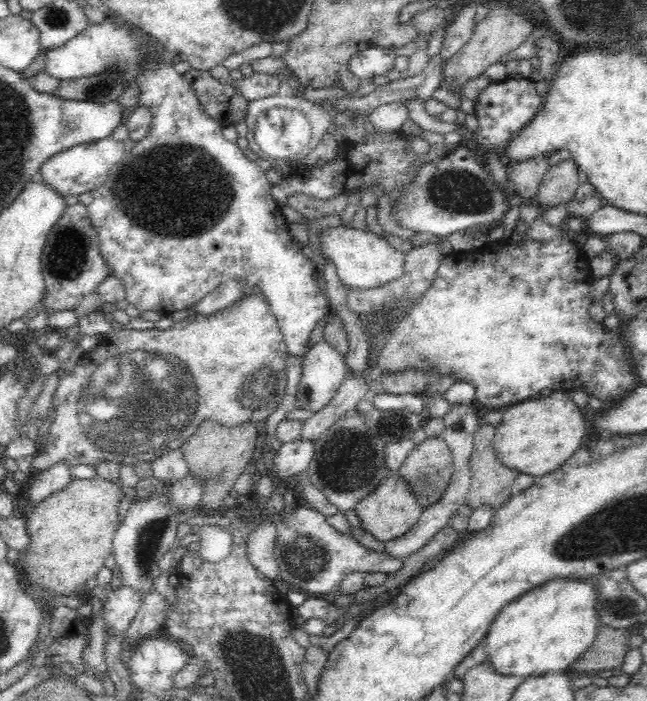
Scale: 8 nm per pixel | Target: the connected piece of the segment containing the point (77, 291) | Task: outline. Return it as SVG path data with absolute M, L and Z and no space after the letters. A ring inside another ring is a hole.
M82 202L68 205L52 227L42 252L41 269L45 280L44 304L49 314L58 310L74 310L86 294L95 292L98 285L111 274L100 251L98 231L90 220L87 206Z

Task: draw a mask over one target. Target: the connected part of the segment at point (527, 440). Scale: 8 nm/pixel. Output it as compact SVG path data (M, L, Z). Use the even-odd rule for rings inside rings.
M552 391L548 396L537 396L514 403L506 409L502 421L496 424L493 444L498 461L506 467L516 468L520 473L530 474L534 477L552 473L580 449L585 436L590 432L590 426L586 422L589 418L584 418L582 412L585 411L578 409L568 391Z

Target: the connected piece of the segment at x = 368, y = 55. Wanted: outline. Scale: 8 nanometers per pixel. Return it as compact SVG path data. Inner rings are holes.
M370 48L350 58L348 69L360 80L372 79L373 76L384 75L386 70L394 67L396 57L393 48Z

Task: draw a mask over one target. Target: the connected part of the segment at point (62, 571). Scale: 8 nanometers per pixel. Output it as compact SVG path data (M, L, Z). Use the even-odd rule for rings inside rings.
M97 475L88 480L72 478L63 490L34 506L24 519L31 543L28 550L21 552L20 560L15 563L24 589L31 584L43 586L44 597L48 602L58 594L71 597L78 593L83 594L87 580L98 574L104 567L104 560L113 552L113 538L119 526L119 508L123 499L121 483L106 481Z

